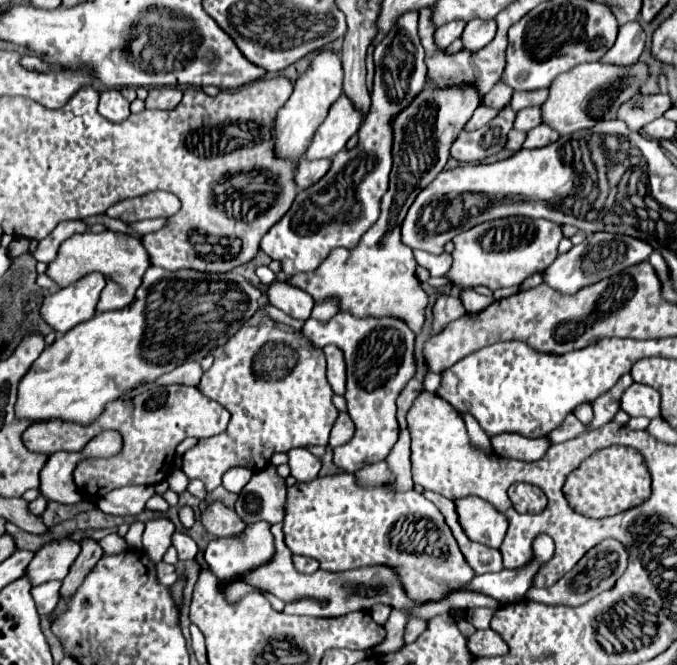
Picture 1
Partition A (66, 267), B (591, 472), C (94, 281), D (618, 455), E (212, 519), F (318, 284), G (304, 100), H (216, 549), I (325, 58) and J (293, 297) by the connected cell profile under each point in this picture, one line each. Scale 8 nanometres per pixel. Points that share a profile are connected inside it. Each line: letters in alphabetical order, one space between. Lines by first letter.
A
B D
C
E
F
G I
H
J

